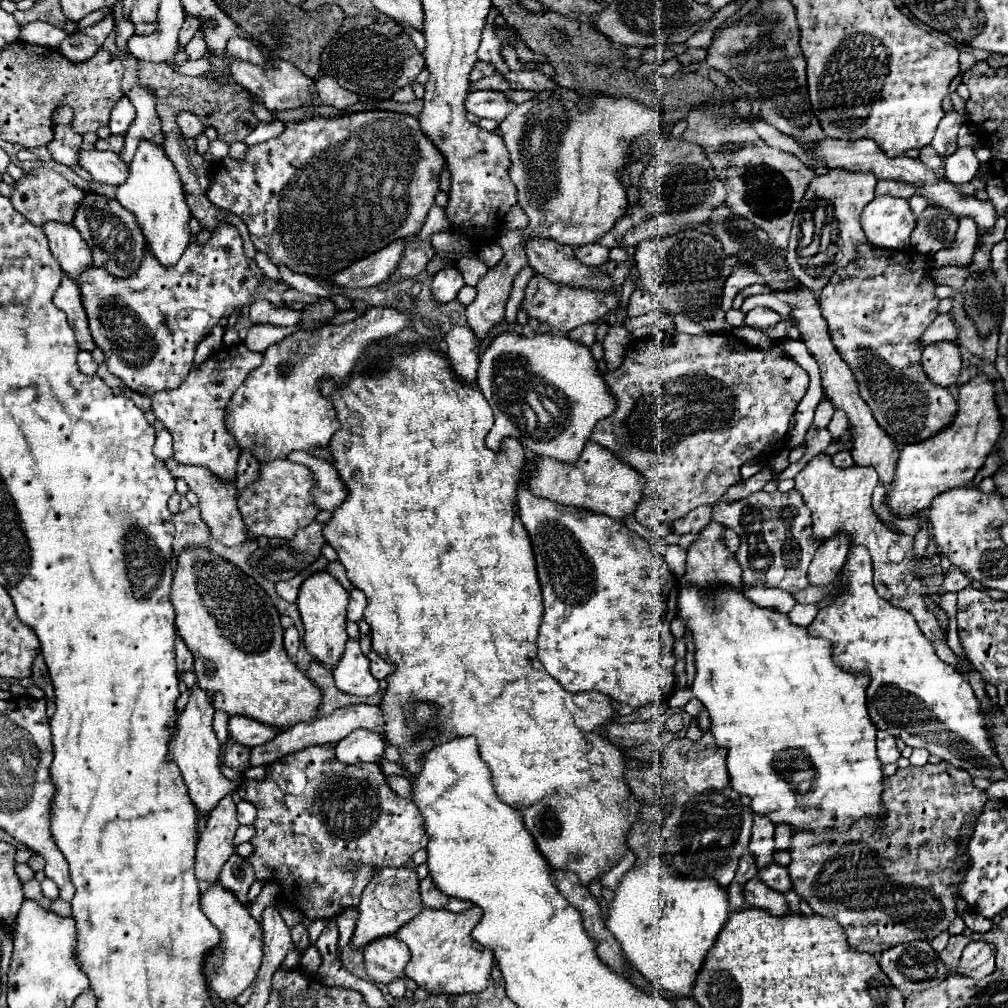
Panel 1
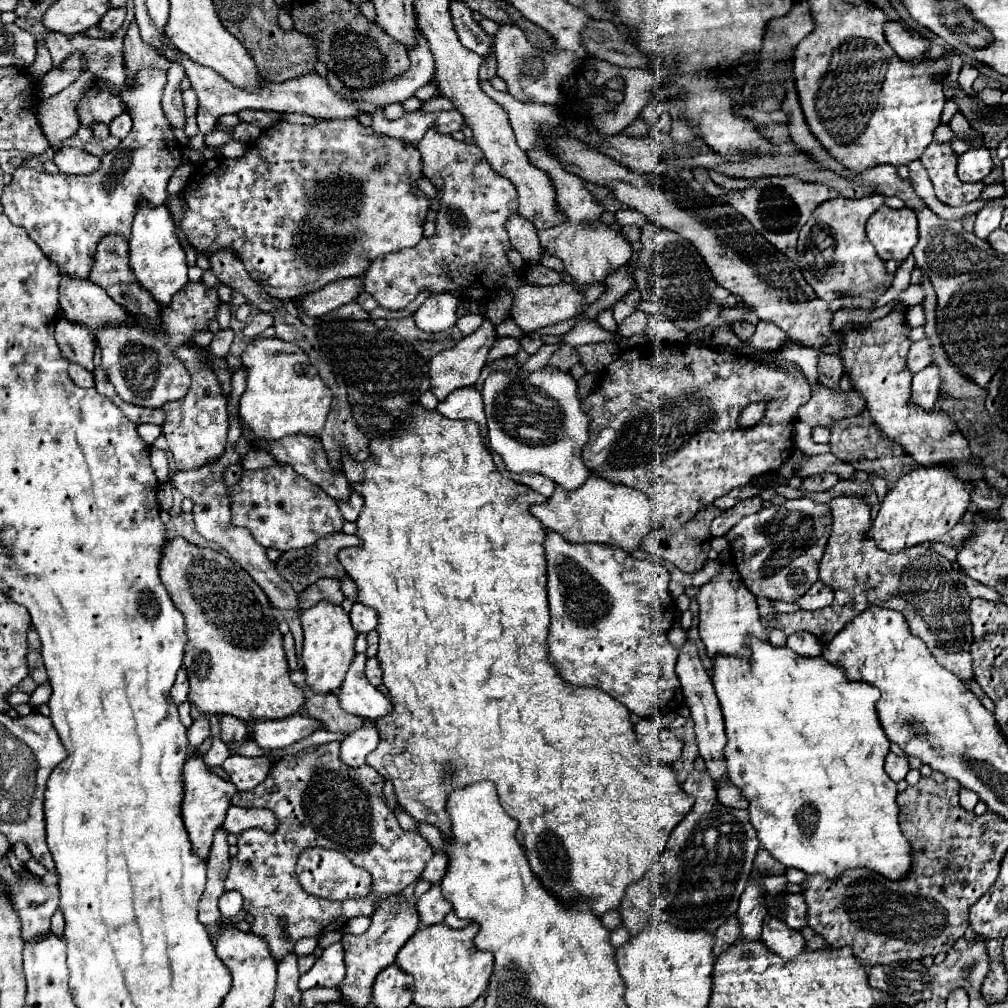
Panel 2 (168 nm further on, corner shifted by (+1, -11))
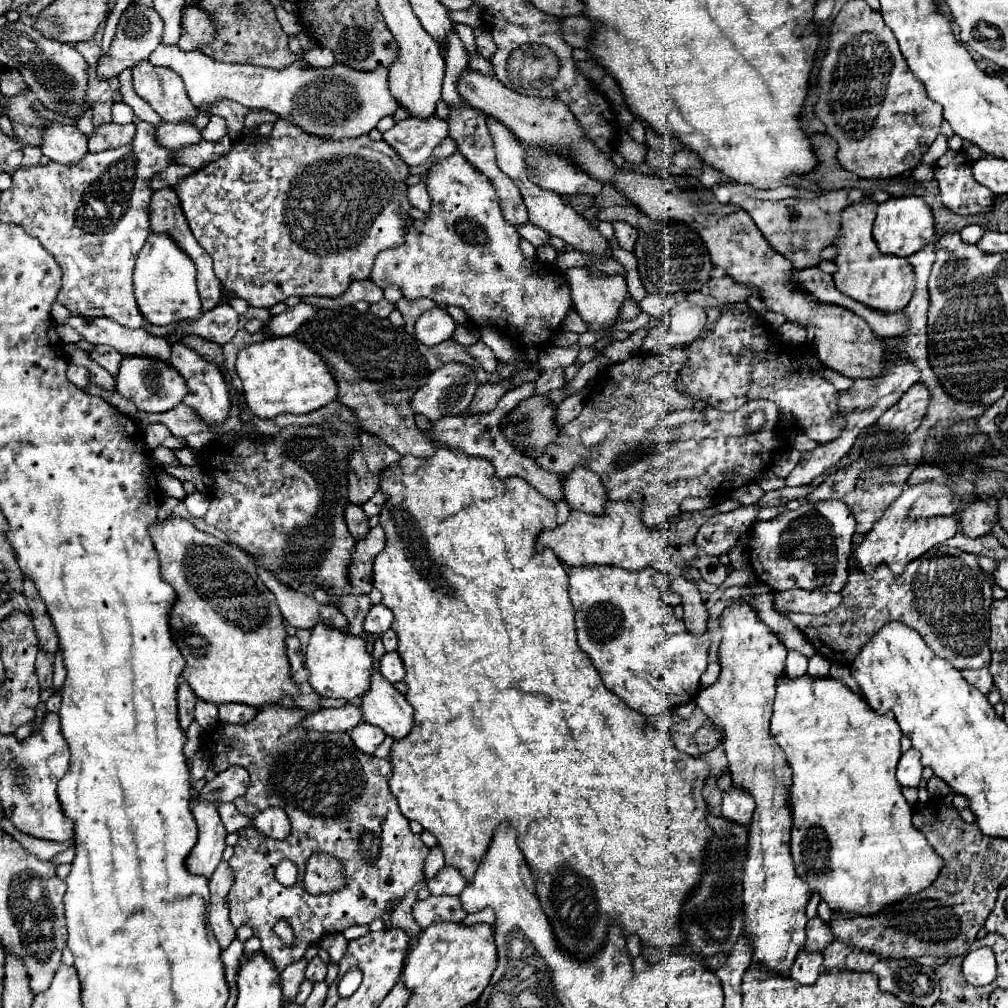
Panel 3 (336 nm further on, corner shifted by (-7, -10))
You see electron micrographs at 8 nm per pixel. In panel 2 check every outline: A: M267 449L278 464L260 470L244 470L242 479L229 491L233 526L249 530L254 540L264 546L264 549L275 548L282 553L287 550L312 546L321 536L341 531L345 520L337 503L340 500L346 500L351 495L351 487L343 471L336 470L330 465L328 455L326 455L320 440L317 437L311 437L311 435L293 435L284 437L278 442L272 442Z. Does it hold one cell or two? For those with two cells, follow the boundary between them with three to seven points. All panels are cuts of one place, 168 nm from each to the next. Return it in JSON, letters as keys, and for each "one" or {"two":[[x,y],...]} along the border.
{"A":{"two":[[278,464],[280,462],[287,463],[300,475],[319,485],[337,501]]}}

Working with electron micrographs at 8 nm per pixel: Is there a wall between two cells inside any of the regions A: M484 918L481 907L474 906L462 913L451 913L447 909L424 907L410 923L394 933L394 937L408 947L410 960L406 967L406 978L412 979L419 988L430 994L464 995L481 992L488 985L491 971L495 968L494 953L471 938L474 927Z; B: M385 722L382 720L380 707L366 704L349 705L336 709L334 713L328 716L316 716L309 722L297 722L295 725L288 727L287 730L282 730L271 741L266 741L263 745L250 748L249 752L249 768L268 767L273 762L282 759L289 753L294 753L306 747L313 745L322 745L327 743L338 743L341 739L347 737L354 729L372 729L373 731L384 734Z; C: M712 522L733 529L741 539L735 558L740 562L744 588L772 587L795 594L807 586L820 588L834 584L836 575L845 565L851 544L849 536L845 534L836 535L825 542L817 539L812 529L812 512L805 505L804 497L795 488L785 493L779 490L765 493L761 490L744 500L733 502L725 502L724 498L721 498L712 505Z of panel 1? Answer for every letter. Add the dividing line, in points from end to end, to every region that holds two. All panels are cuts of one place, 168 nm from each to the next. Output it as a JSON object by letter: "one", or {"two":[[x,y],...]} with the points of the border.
{"A":"one","B":"one","C":{"two":[[822,542],[816,548],[807,569],[806,577],[810,585]]}}

